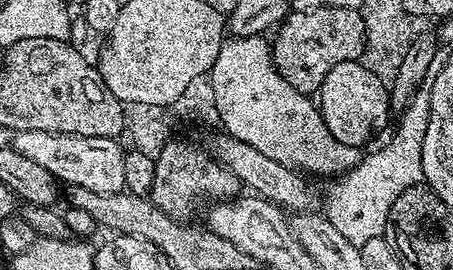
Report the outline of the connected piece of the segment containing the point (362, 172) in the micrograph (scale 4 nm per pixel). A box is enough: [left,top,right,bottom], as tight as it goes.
[322,147,424,245]

